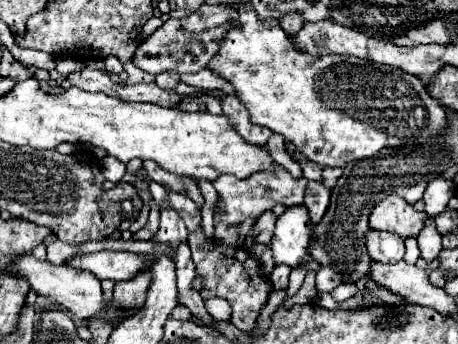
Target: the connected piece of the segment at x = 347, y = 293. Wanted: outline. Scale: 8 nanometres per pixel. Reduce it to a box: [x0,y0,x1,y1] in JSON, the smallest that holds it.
[332,283,358,303]

